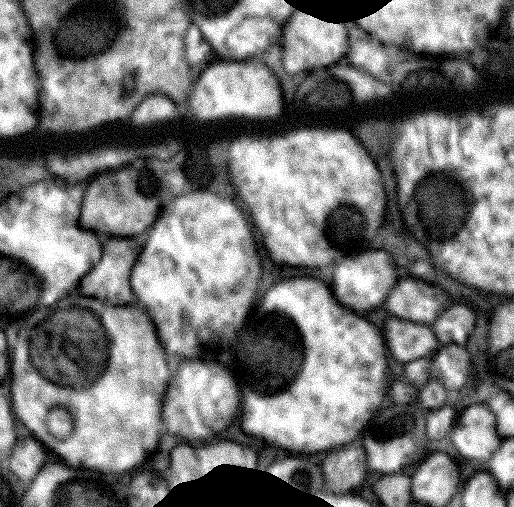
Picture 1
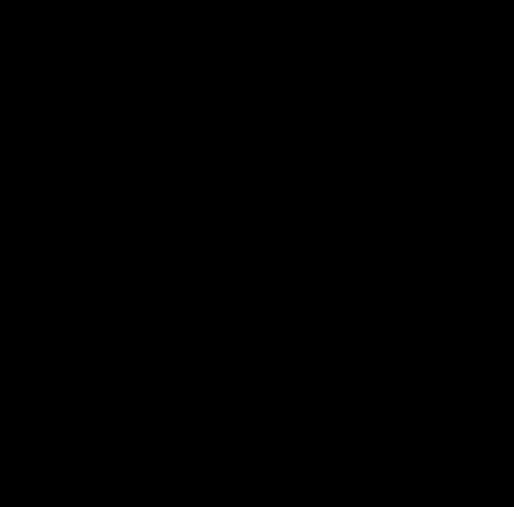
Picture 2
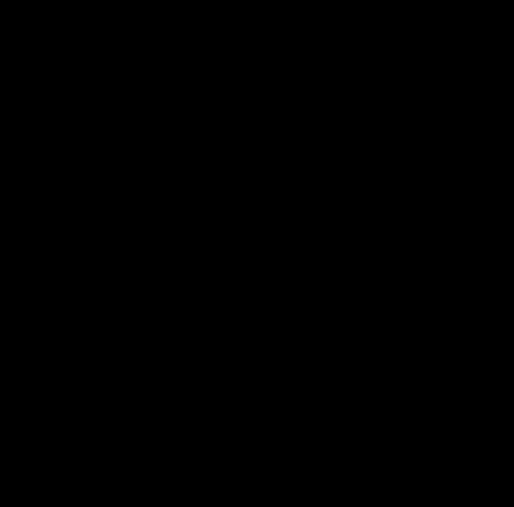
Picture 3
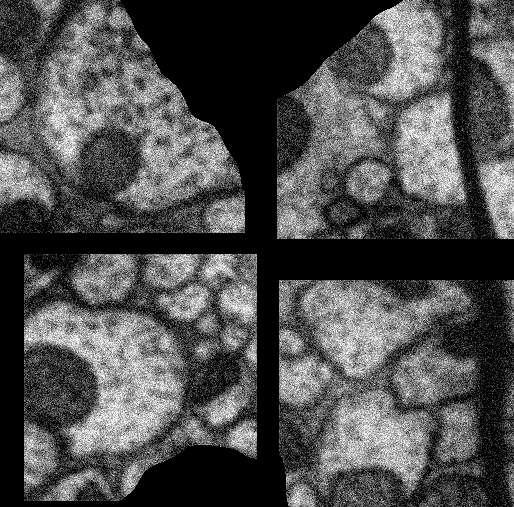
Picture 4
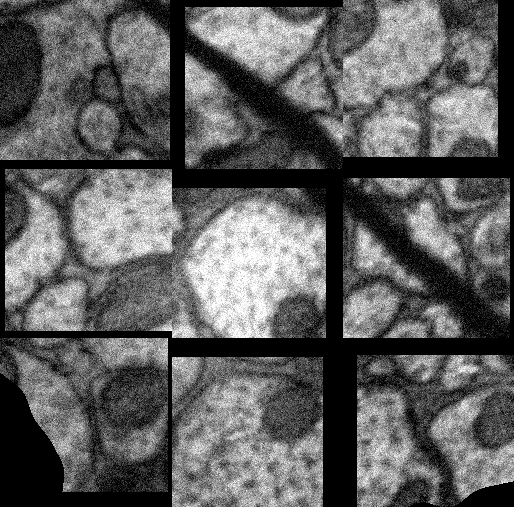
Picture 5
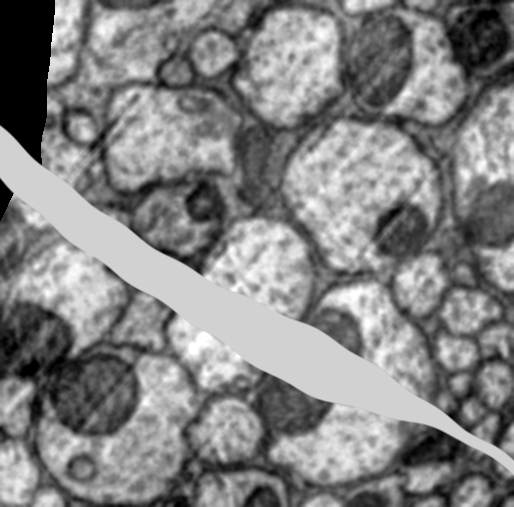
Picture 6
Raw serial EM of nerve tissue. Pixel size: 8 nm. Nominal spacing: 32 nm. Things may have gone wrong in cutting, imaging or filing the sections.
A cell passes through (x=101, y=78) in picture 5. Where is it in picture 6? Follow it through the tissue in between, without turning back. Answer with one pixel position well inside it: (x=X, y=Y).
(x=177, y=73)

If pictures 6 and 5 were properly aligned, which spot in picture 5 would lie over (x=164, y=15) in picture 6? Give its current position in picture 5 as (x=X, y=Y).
(x=53, y=82)

